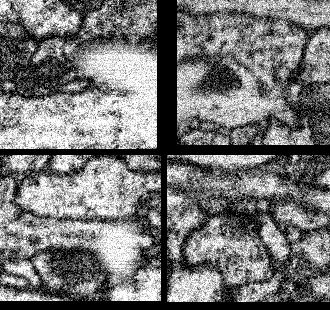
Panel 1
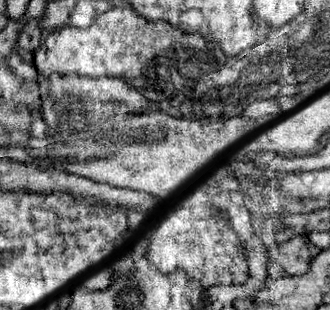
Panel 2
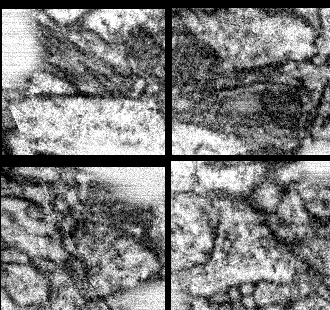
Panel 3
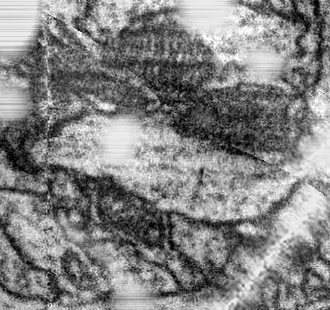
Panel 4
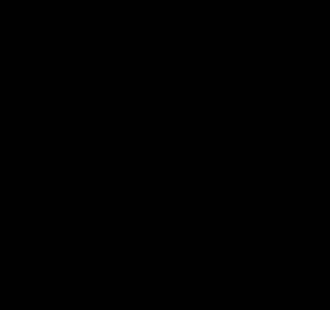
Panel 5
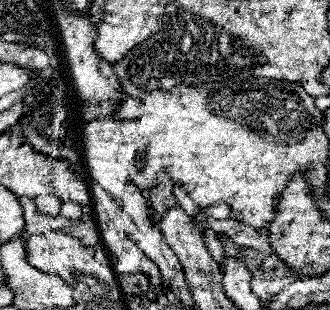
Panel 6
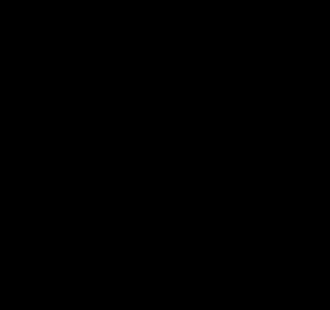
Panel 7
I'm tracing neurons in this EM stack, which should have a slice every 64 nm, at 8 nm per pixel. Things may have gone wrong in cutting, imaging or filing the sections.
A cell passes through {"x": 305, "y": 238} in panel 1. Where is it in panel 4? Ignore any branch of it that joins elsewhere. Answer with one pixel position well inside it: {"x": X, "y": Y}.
{"x": 13, "y": 271}

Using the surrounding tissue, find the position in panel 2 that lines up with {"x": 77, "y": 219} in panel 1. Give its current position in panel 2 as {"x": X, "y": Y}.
{"x": 101, "y": 79}

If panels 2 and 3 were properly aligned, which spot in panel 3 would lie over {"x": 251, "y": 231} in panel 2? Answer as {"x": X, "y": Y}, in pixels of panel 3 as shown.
{"x": 64, "y": 262}

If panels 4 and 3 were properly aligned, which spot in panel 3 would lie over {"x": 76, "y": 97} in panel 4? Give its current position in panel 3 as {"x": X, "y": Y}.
{"x": 62, "y": 81}

